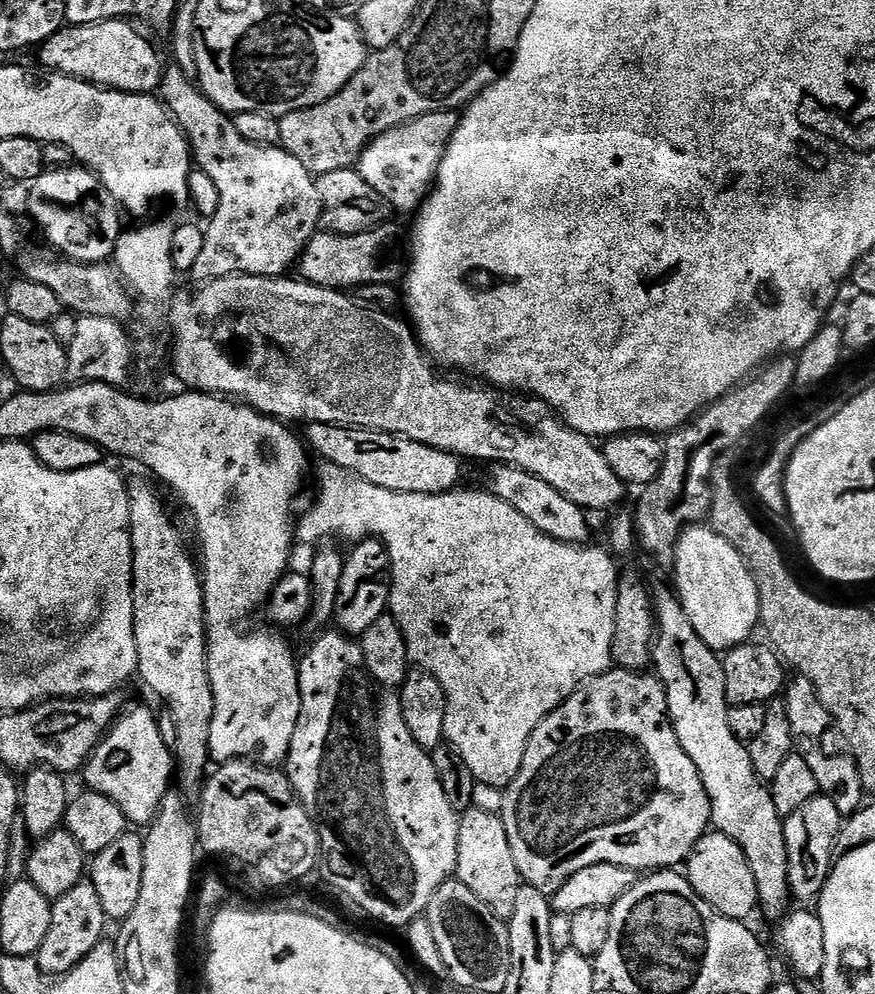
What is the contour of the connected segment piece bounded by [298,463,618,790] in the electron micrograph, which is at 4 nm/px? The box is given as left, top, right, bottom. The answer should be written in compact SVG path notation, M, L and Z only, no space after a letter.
M325 463L325 464L324 464L324 465L323 465L323 467L324 467L324 469L322 469L322 470L321 470L321 472L320 472L320 493L318 493L318 494L317 494L317 496L316 496L316 505L314 505L314 506L313 506L313 508L312 508L312 509L310 509L310 510L309 510L309 512L308 512L308 513L306 513L306 514L305 514L305 516L304 516L304 517L302 517L302 518L301 518L301 520L300 520L300 517L299 517L299 520L298 520L298 536L299 536L299 539L300 539L300 536L301 536L301 538L302 538L302 539L304 539L304 540L305 540L305 542L306 542L306 543L308 543L308 544L316 544L316 543L317 543L317 544L316 544L316 545L319 545L319 544L320 544L320 543L321 543L321 542L324 542L324 541L320 541L320 542L319 542L319 540L324 540L324 539L326 539L326 538L327 538L327 536L337 536L337 538L338 538L338 539L340 539L340 540L348 540L348 541L347 541L347 542L359 542L359 541L362 541L362 540L367 540L367 539L369 539L369 537L372 537L372 538L375 538L375 539L377 539L377 540L380 540L380 541L381 541L381 542L382 542L382 543L383 543L383 544L384 544L384 545L385 545L385 546L386 546L386 550L387 550L387 551L388 551L388 553L389 553L389 554L390 554L390 562L391 562L391 563L392 563L392 598L391 598L391 601L390 601L390 614L391 614L391 615L392 615L392 616L393 616L393 618L394 618L394 619L395 619L395 620L396 620L396 621L397 621L397 622L398 622L398 626L399 626L399 627L400 627L400 629L401 629L401 630L402 630L402 634L403 634L403 635L404 635L404 637L405 637L405 638L406 638L406 646L407 646L407 647L408 647L408 658L409 658L409 661L411 661L411 663L412 663L412 664L413 664L413 665L415 665L415 667L416 667L416 668L417 668L417 669L420 669L420 670L423 670L423 671L425 671L425 672L429 672L429 673L430 673L430 674L434 674L434 678L438 678L438 682L439 682L439 683L440 683L440 685L441 685L441 686L442 686L442 690L443 690L443 691L444 691L444 693L445 693L445 694L446 694L446 718L445 718L445 719L444 719L444 738L445 738L445 741L447 741L447 743L448 743L448 744L449 744L449 745L450 745L450 747L451 747L451 748L453 748L453 749L454 749L454 750L458 750L458 754L459 754L459 755L460 755L460 757L461 757L461 758L462 758L462 762L466 762L466 766L470 766L470 774L474 774L474 778L475 778L475 779L476 779L476 783L477 783L477 785L480 785L480 786L483 786L483 787L484 787L484 784L485 784L485 786L486 786L486 787L488 787L488 788L497 788L497 790L503 790L503 789L505 789L505 788L507 788L507 786L508 786L508 784L509 784L509 782L511 782L511 781L512 781L512 780L513 780L513 778L514 778L514 777L516 777L516 775L517 775L517 774L518 774L518 770L519 770L519 769L520 769L520 767L521 767L521 766L522 766L522 758L523 758L523 757L524 757L524 755L525 755L525 754L526 754L526 746L527 746L527 745L528 745L528 743L529 743L529 742L530 742L530 734L534 734L534 730L535 730L535 729L536 729L536 727L537 727L537 726L538 726L538 725L539 725L539 724L541 724L541 722L543 722L543 720L544 720L544 719L546 719L546 718L547 718L547 717L548 717L548 715L550 715L550 713L552 713L552 712L553 712L553 711L554 711L554 710L555 710L555 708L556 708L556 707L558 707L558 705L559 705L559 704L565 704L565 703L566 703L566 701L567 701L567 700L569 700L569 698L571 698L571 696L572 696L572 695L574 695L574 694L575 694L575 692L576 692L576 691L578 691L578 689L579 689L579 688L580 688L580 686L581 686L581 684L585 684L585 682L587 682L587 681L588 681L588 680L593 680L593 679L594 679L594 678L595 678L595 677L596 677L596 676L600 676L600 675L602 675L602 673L604 673L604 672L607 672L607 671L609 671L609 669L611 669L611 668L612 668L612 667L613 667L613 664L614 664L614 661L613 661L613 659L612 659L612 643L613 643L613 642L614 642L614 626L615 626L615 625L616 625L616 603L617 603L617 602L618 602L618 590L617 590L617 589L616 589L616 585L617 585L617 583L618 583L618 571L617 571L617 572L616 572L616 564L615 564L615 562L616 562L616 563L617 563L617 561L616 561L616 560L615 560L615 559L614 559L614 556L613 556L613 553L612 553L612 552L611 552L611 551L609 551L609 549L608 549L608 548L607 548L607 547L604 547L604 548L605 548L605 549L604 549L604 548L588 548L588 547L589 547L589 546L585 546L585 545L584 545L584 544L567 544L567 543L566 543L566 542L558 542L558 541L557 541L557 540L555 540L555 539L554 539L554 538L550 538L550 537L549 537L549 536L547 536L547 535L546 535L546 534L542 534L542 530L538 530L538 526L530 526L530 522L526 522L526 518L522 518L522 514L518 514L518 510L514 510L514 506L510 506L510 505L509 505L509 504L507 504L507 503L506 503L506 502L502 502L502 501L501 501L501 500L500 500L500 499L499 499L499 498L497 498L497 496L493 496L493 495L491 495L491 494L483 494L483 495L484 495L484 496L475 496L475 494L474 494L474 493L472 493L472 492L464 492L464 491L465 491L465 490L457 490L457 491L455 491L455 492L443 492L443 493L442 493L442 494L402 494L402 493L401 493L401 492L395 492L395 491L394 491L394 490L382 490L382 486L374 486L374 485L373 485L373 484L371 484L371 483L370 483L370 482L366 482L366 481L365 481L365 480L359 480L359 478L357 478L357 477L356 477L356 476L354 476L354 475L352 475L352 473L351 473L351 472L344 472L344 471L342 471L342 469L340 469L340 468L339 468L339 467L338 467L338 466L334 466L334 465L333 465L333 464L330 464L330 463Z

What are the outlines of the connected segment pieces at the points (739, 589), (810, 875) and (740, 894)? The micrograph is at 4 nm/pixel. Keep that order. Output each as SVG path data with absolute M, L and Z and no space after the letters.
M710 526L685 528L676 543L675 564L674 591L690 618L690 626L698 630L698 638L717 654L748 643L751 632L760 624L758 586L736 547Z
M818 794L806 806L798 806L794 814L784 820L784 837L786 838L786 858L788 859L788 885L792 891L792 900L796 902L815 901L828 876L832 872L836 839L840 833L842 817L838 806L830 798Z
M715 830L709 831L696 843L692 855L689 856L686 861L686 875L688 880L692 883L693 890L697 892L715 912L721 912L726 918L744 922L749 919L747 916L750 915L752 911L754 913L757 911L758 890L754 882L754 870L750 870L750 862L746 858L746 854L742 854L738 842L726 838L720 832Z

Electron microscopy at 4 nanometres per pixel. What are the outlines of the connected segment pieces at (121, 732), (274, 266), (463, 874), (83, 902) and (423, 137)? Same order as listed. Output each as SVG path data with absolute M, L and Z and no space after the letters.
M148 708L121 711L115 724L97 745L82 769L89 789L114 802L129 825L147 826L156 819L164 797L174 784L174 752L162 742L157 713Z
M175 66L165 67L163 79L158 89L159 99L168 113L176 119L184 132L184 137L192 149L195 167L210 174L214 186L218 186L218 214L207 221L203 229L204 245L198 250L198 262L194 262L190 273L196 282L217 280L223 276L236 276L239 272L247 276L283 277L297 267L300 256L310 237L321 227L320 195L312 173L279 146L262 146L246 142L234 126L232 116L225 114L212 100L209 100L193 81L187 80L182 70Z
M473 806L460 816L458 826L458 862L454 873L455 879L462 882L469 890L474 890L478 898L489 908L499 920L507 922L514 914L514 905L518 899L521 886L520 871L514 862L514 850L510 850L510 838L506 838L506 826L503 815L487 812L484 808Z
M91 879L80 880L52 905L50 930L34 957L41 972L45 976L59 978L74 966L78 966L78 962L82 962L82 958L86 958L86 954L90 954L90 950L94 950L94 946L98 946L105 939L104 924L106 925L106 917L98 898L98 890L94 890Z
M455 111L422 114L408 124L386 130L364 147L358 161L360 176L378 190L389 209L397 208L409 214L419 209L436 179L436 171L446 154L457 119Z

